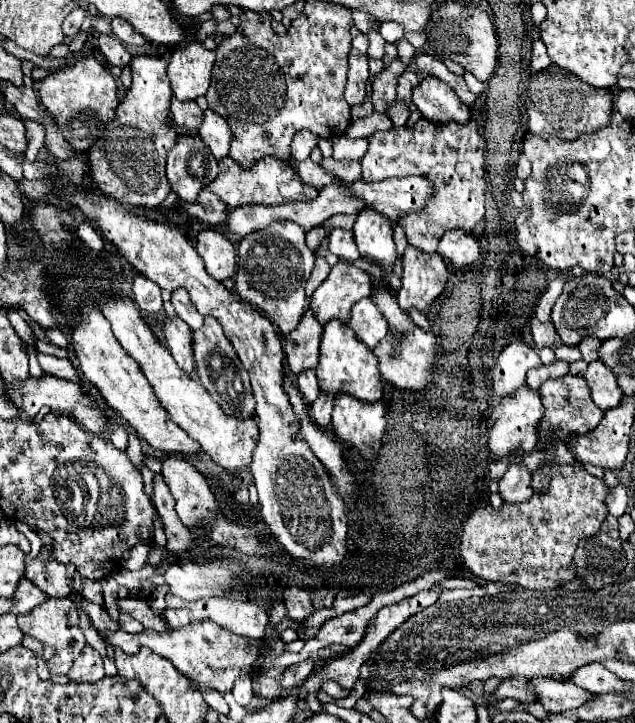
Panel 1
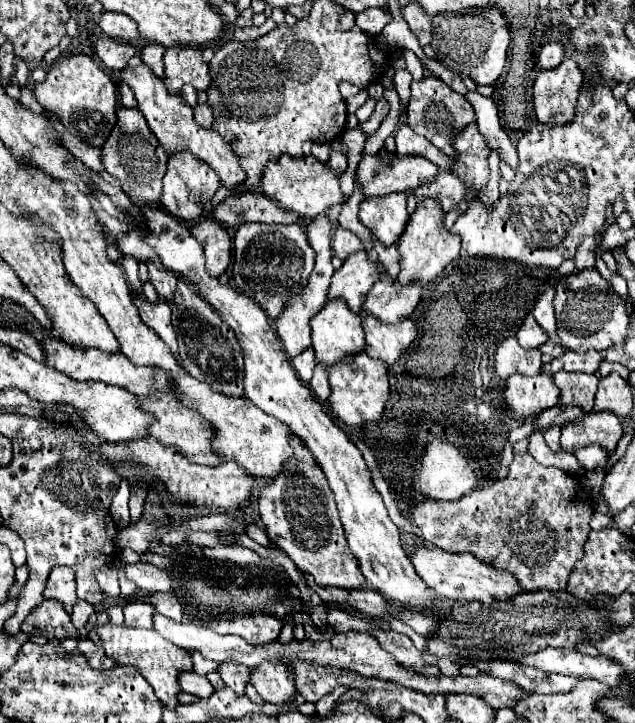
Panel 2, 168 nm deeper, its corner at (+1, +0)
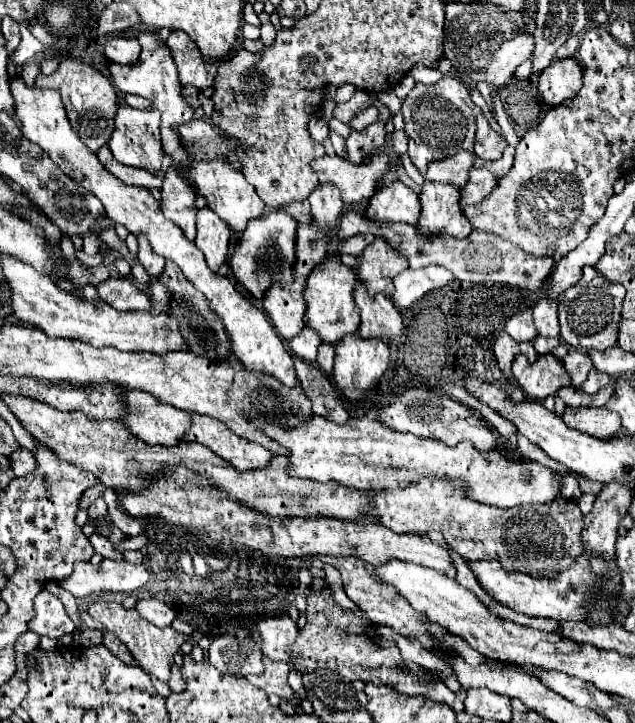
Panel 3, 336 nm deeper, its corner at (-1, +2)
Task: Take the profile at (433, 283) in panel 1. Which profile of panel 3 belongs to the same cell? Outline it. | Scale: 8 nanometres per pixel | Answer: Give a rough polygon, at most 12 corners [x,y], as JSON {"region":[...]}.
{"region":[[426,181],[420,193],[422,235],[468,237],[460,187]]}

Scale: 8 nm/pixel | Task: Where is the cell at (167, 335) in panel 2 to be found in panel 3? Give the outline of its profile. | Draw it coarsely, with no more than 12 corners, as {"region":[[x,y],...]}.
{"region":[[110,277],[98,295],[118,311],[152,311],[130,279]]}

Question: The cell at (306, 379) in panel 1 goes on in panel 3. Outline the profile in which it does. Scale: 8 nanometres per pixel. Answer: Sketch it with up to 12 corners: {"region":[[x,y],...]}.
{"region":[[304,327],[290,339],[290,349],[304,361],[316,363],[322,339]]}

